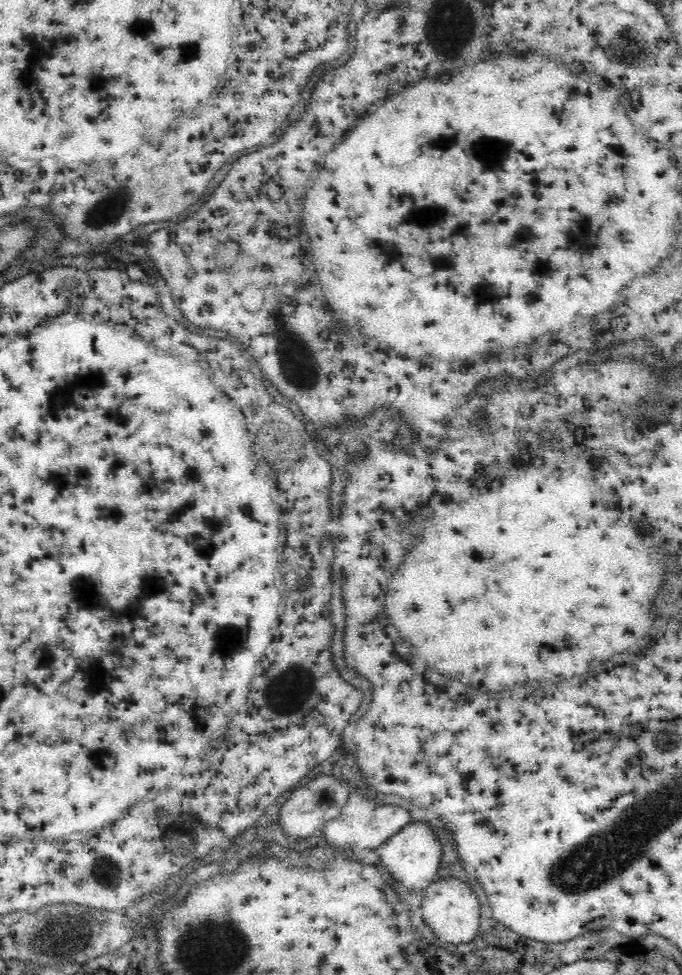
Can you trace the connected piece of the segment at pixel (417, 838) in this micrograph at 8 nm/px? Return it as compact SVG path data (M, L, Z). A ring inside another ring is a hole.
M408 823L401 828L395 835L392 835L386 843L381 844L376 850L382 864L388 868L388 873L392 879L404 884L410 893L422 894L428 884L434 882L436 870L440 866L440 842L436 834L428 824Z

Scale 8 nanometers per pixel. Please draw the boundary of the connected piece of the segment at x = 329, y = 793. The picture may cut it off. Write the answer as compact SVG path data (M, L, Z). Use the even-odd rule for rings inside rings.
M326 774L299 786L302 788L294 790L292 796L288 796L286 804L282 804L280 808L280 826L288 839L300 840L318 832L329 820L335 819L341 813L351 793L342 779Z

